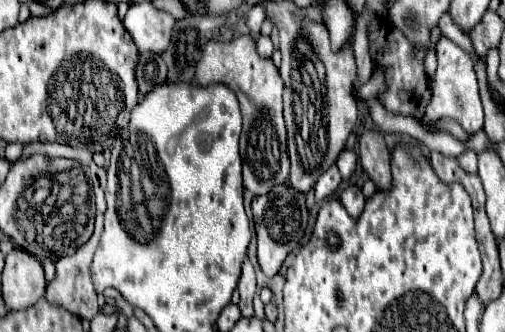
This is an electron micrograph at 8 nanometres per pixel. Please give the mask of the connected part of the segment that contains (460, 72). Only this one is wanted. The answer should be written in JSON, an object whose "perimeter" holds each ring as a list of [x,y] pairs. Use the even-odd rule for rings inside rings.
{"perimeter":[[[441,35],[441,39],[437,41],[437,68],[432,87],[432,97],[421,123],[424,129],[442,118],[451,118],[463,123],[461,127],[465,131],[479,131],[483,127],[483,107],[479,99],[479,85],[473,69],[473,59],[445,35]]]}

